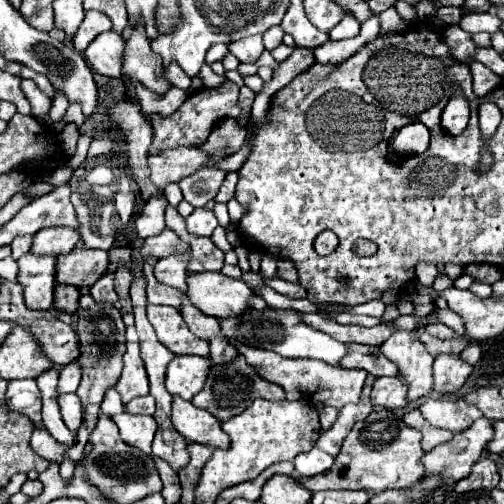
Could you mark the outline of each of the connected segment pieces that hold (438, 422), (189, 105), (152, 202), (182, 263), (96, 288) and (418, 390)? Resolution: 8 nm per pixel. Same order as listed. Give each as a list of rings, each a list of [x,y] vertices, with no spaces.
[[[428,399],[420,413],[432,427],[448,429],[452,433],[460,433],[472,425],[472,421],[480,419],[482,413],[478,407],[468,405],[464,399]]]
[[[224,81],[220,87],[216,89],[200,89],[194,91],[176,113],[172,113],[170,117],[162,117],[162,115],[152,115],[152,127],[154,127],[154,141],[148,149],[150,155],[160,155],[166,149],[174,149],[174,147],[200,147],[210,131],[214,129],[215,124],[224,118],[233,117],[237,119],[241,114],[241,109],[238,106],[238,85],[232,81]]]
[[[156,195],[146,201],[146,205],[142,207],[142,211],[136,217],[136,233],[142,239],[146,239],[150,235],[158,235],[166,229],[166,225],[164,225],[166,205],[168,205],[168,201],[164,195]]]
[[[180,253],[180,255],[170,255],[164,259],[158,259],[158,263],[154,265],[156,281],[164,283],[164,285],[172,285],[180,291],[186,291],[188,261],[190,261],[190,253]]]
[[[104,275],[104,277],[100,277],[100,279],[92,285],[90,295],[92,295],[96,301],[116,303],[116,301],[118,301],[118,295],[116,295],[116,291],[114,291],[114,281],[112,281],[112,275]]]
[[[396,331],[380,345],[384,357],[388,357],[400,369],[400,377],[408,387],[408,401],[416,401],[432,393],[434,357],[428,355],[416,335],[416,331]]]

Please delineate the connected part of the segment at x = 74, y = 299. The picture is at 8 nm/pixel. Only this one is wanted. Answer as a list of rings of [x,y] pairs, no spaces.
[[[56,285],[56,305],[54,309],[58,309],[60,313],[76,313],[78,311],[78,299],[80,299],[80,291],[76,287],[70,285]]]

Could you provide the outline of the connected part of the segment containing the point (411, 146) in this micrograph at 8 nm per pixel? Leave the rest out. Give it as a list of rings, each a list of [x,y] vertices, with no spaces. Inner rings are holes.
[[[412,123],[412,125],[404,125],[396,133],[392,141],[392,149],[398,155],[424,153],[428,149],[428,141],[430,141],[430,131],[422,123]]]

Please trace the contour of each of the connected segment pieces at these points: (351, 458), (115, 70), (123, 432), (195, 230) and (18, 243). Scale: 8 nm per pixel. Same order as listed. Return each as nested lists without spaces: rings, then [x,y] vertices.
[[[374,409],[364,421],[356,423],[354,429],[342,443],[338,457],[334,459],[328,473],[316,477],[296,477],[300,485],[306,485],[308,491],[330,491],[330,489],[364,489],[372,493],[382,493],[388,489],[406,489],[418,483],[424,473],[420,463],[422,451],[422,433],[408,427],[388,409]]]
[[[108,31],[108,33],[98,35],[88,45],[88,49],[84,51],[84,57],[88,59],[92,69],[98,71],[100,75],[120,77],[120,71],[122,71],[120,55],[122,55],[122,51],[124,51],[122,37],[114,31]]]
[[[120,413],[112,417],[114,423],[120,429],[120,437],[124,443],[150,453],[150,443],[156,433],[156,421],[150,415],[132,415],[132,413]]]
[[[209,201],[204,208],[200,207],[200,209],[194,209],[194,213],[190,215],[190,217],[186,217],[186,229],[188,229],[188,233],[192,233],[192,235],[196,235],[196,237],[210,237],[212,235],[212,231],[218,227],[218,221],[216,221],[216,217],[214,217],[214,213],[212,211],[215,205],[215,201]]]
[[[16,237],[14,241],[12,241],[12,257],[14,259],[20,259],[24,253],[28,253],[30,251],[30,245],[32,245],[32,237]]]

